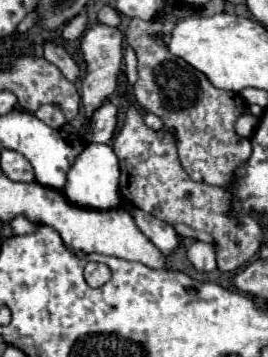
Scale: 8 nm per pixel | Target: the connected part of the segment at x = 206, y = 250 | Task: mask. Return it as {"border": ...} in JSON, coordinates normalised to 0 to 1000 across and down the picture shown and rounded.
{"border":[[[728,675],[698,697],[698,720],[705,720],[705,731],[720,737],[720,748],[735,759],[795,759],[810,748],[810,737],[802,737],[802,697],[780,681]]]}

